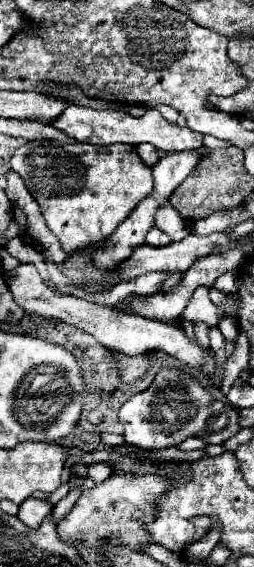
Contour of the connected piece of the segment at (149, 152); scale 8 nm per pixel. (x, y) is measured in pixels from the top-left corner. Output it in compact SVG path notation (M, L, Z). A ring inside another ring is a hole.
M141 144L141 146L137 146L137 150L139 150L141 160L143 160L147 166L155 166L155 164L157 164L157 160L159 160L157 148L153 148L153 146L149 146L149 144Z

